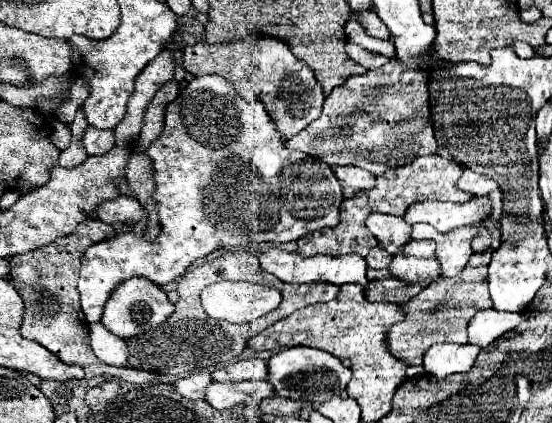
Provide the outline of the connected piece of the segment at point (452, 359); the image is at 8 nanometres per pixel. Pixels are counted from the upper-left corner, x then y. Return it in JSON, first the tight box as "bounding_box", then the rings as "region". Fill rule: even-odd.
{"bounding_box":[424,343,480,377],"region":[[[434,343],[424,353],[424,371],[434,377],[448,377],[452,373],[468,373],[480,353],[478,345],[466,343]]]}

